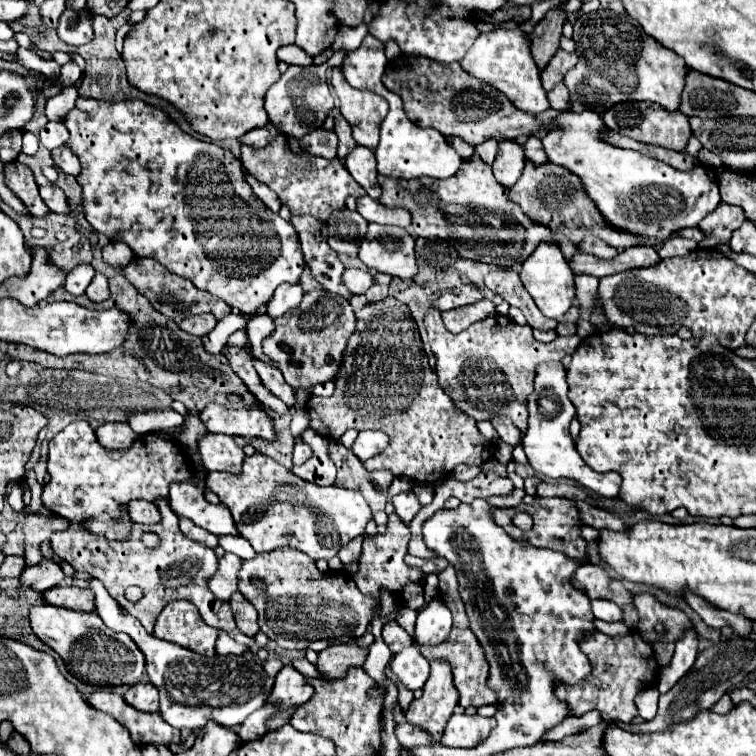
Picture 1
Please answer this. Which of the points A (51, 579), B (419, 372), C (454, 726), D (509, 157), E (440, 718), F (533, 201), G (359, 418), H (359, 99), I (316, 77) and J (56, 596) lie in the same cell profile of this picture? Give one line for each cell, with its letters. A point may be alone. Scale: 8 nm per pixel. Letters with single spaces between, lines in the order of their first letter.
A
B G
C
D
E
F
H
I
J

